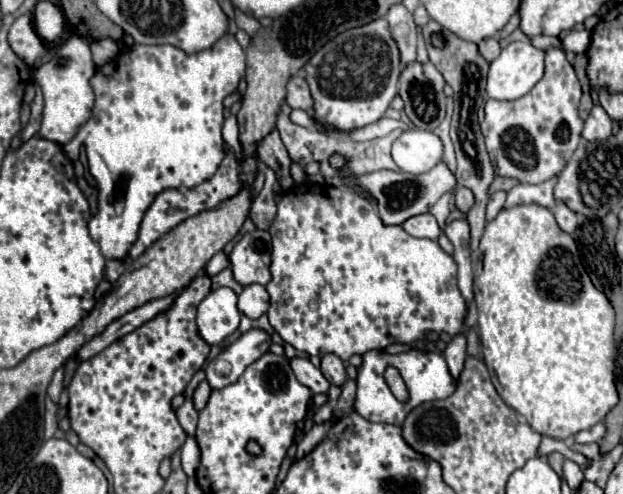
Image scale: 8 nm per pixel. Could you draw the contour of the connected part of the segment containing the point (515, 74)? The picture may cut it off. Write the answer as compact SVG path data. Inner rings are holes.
M510 43L490 63L488 95L492 99L520 99L544 77L544 51L532 43Z

